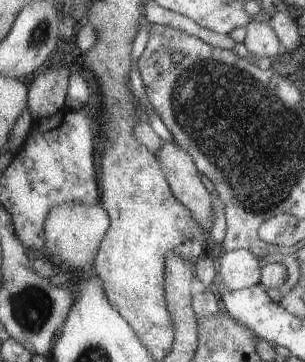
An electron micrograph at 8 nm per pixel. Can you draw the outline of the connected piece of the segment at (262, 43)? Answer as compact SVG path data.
M269 20L265 22L251 21L247 26L247 35L243 43L252 57L273 59L281 52L285 52L282 42Z

